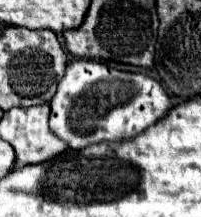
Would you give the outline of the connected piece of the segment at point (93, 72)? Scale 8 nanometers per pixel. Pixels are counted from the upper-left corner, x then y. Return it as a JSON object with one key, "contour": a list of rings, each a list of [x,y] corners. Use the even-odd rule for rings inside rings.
{"contour":[[[73,60],[57,84],[51,100],[49,124],[53,132],[73,150],[89,144],[133,138],[147,126],[155,124],[171,108],[163,86],[145,74],[119,72],[95,60]]]}

